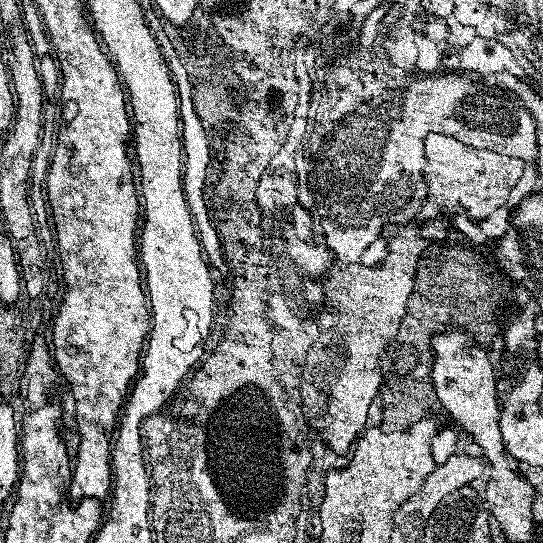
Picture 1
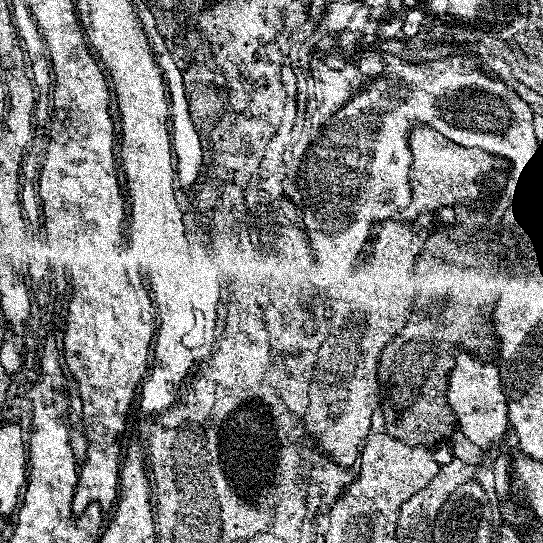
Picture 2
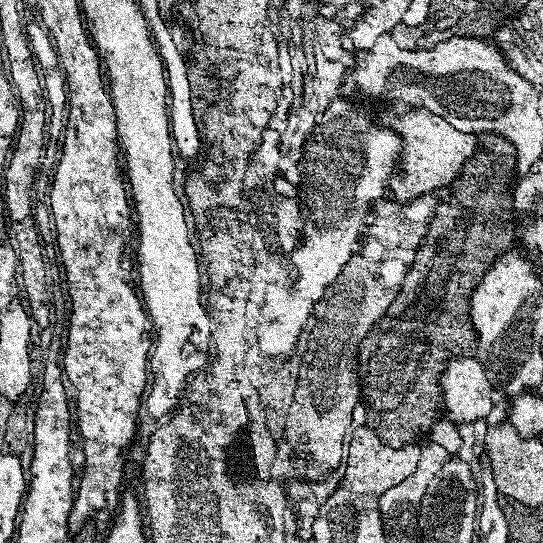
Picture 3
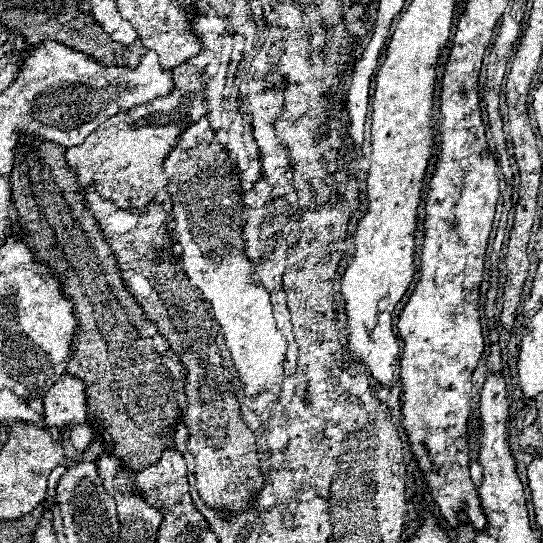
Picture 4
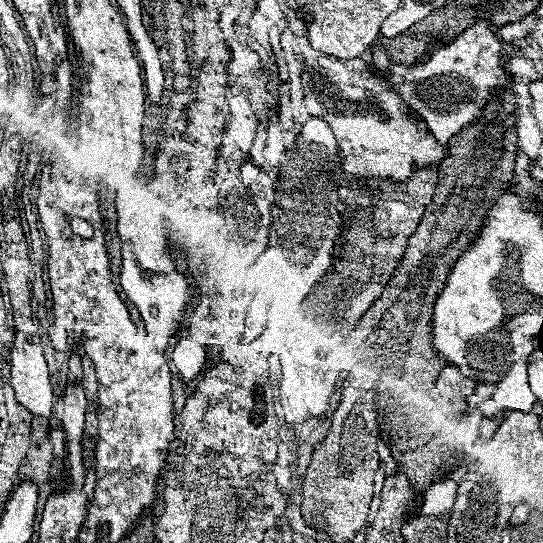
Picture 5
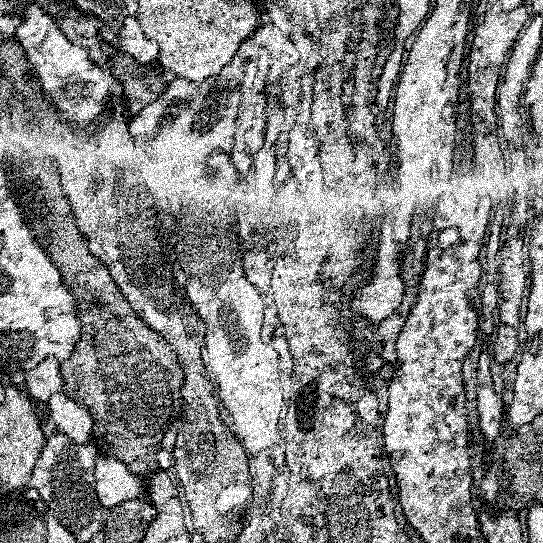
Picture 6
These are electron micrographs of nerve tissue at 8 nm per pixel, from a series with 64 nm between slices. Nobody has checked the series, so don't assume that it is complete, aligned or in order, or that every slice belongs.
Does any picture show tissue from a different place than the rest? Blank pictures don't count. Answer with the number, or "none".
none

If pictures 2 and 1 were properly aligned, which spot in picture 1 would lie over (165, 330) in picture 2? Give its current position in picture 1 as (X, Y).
(158, 330)

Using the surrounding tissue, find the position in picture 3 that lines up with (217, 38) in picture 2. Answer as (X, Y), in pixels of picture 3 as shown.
(218, 24)

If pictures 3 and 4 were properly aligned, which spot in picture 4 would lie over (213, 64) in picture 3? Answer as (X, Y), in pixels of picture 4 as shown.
(323, 78)

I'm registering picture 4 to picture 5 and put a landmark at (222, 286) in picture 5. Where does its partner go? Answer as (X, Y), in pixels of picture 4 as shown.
(314, 283)

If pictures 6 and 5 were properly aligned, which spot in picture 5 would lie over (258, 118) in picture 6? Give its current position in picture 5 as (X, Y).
(276, 95)

